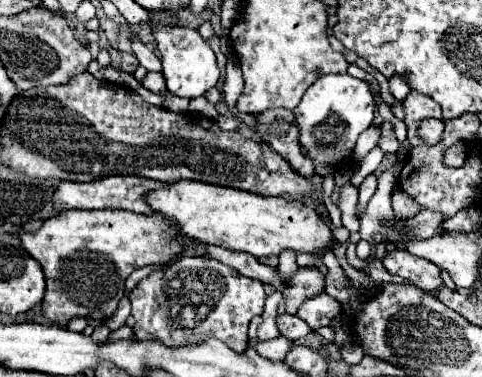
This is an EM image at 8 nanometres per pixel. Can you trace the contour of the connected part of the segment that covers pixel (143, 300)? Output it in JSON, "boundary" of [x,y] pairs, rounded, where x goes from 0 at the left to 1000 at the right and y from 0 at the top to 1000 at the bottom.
{"boundary":[[[376,682],[342,719],[293,740],[268,777],[284,899],[330,894],[342,915],[380,915],[446,894],[492,931],[512,926],[517,851],[546,830],[550,788],[541,745],[508,735],[434,682]]]}

